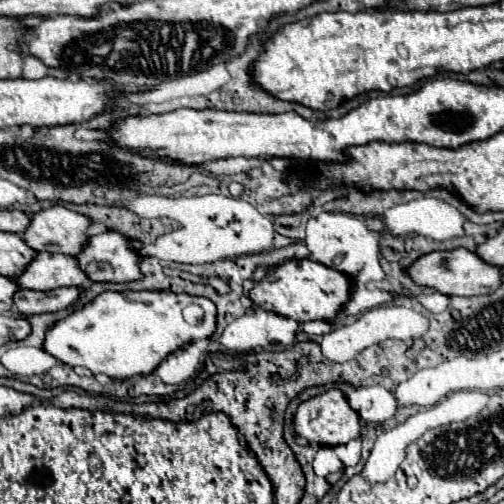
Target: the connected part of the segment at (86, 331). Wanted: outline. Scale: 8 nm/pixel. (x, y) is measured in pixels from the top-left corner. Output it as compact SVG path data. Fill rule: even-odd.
M102 292L90 304L70 312L64 320L58 320L46 330L44 336L44 350L58 358L66 366L84 366L92 374L106 374L110 378L130 378L152 372L170 352L178 350L180 346L210 338L216 330L216 306L208 298L198 298L190 294L176 294L176 292ZM188 304L198 304L204 310L204 318L198 324L188 324L182 316L182 310Z

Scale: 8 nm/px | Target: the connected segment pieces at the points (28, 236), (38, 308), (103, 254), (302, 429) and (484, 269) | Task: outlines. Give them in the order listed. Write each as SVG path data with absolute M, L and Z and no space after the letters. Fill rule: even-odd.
M50 206L32 216L22 240L36 252L60 252L76 256L86 244L90 220L64 206Z
M56 288L48 292L36 292L36 290L18 290L14 294L14 310L22 316L30 314L44 314L44 312L58 312L72 302L78 300L80 288Z
M118 232L90 236L90 246L76 256L84 274L92 282L130 282L140 280L140 256L128 246L128 238Z
M336 388L302 402L298 406L296 416L294 416L294 432L298 436L306 438L310 444L320 444L320 446L346 444L346 442L358 438L360 430L362 430L360 416L350 408L346 394L342 390L336 390Z
M454 248L454 250L424 254L406 268L406 274L414 280L414 284L434 288L446 296L490 294L500 286L500 278L502 278L500 268L486 264L476 252L470 252L466 248Z

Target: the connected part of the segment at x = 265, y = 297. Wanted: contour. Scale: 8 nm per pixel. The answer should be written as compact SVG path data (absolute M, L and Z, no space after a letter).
M308 258L298 260L286 260L272 268L260 282L254 284L250 290L250 300L254 306L274 312L286 318L292 318L296 322L306 320L334 320L338 312L342 310L344 302L350 294L350 278L334 268L328 268L324 264L312 262Z

